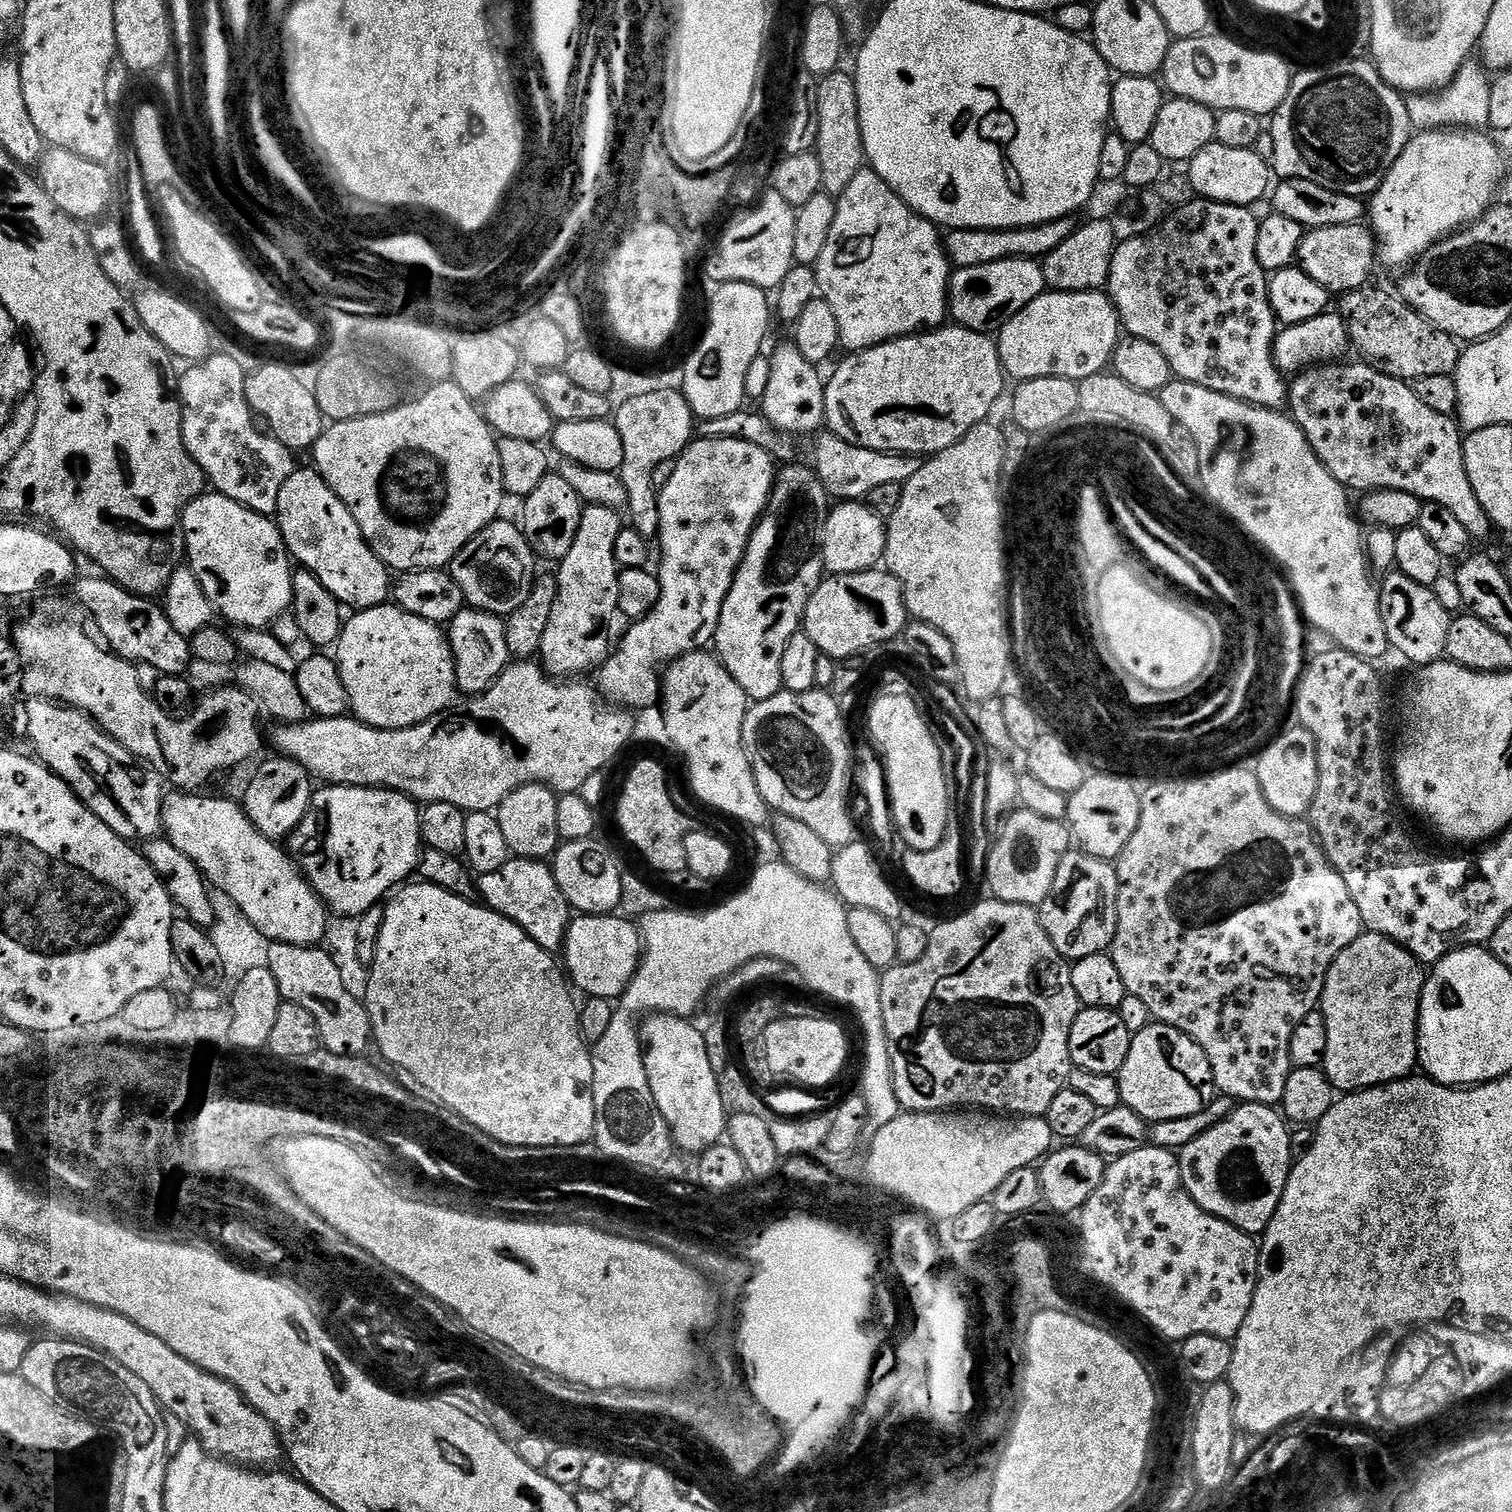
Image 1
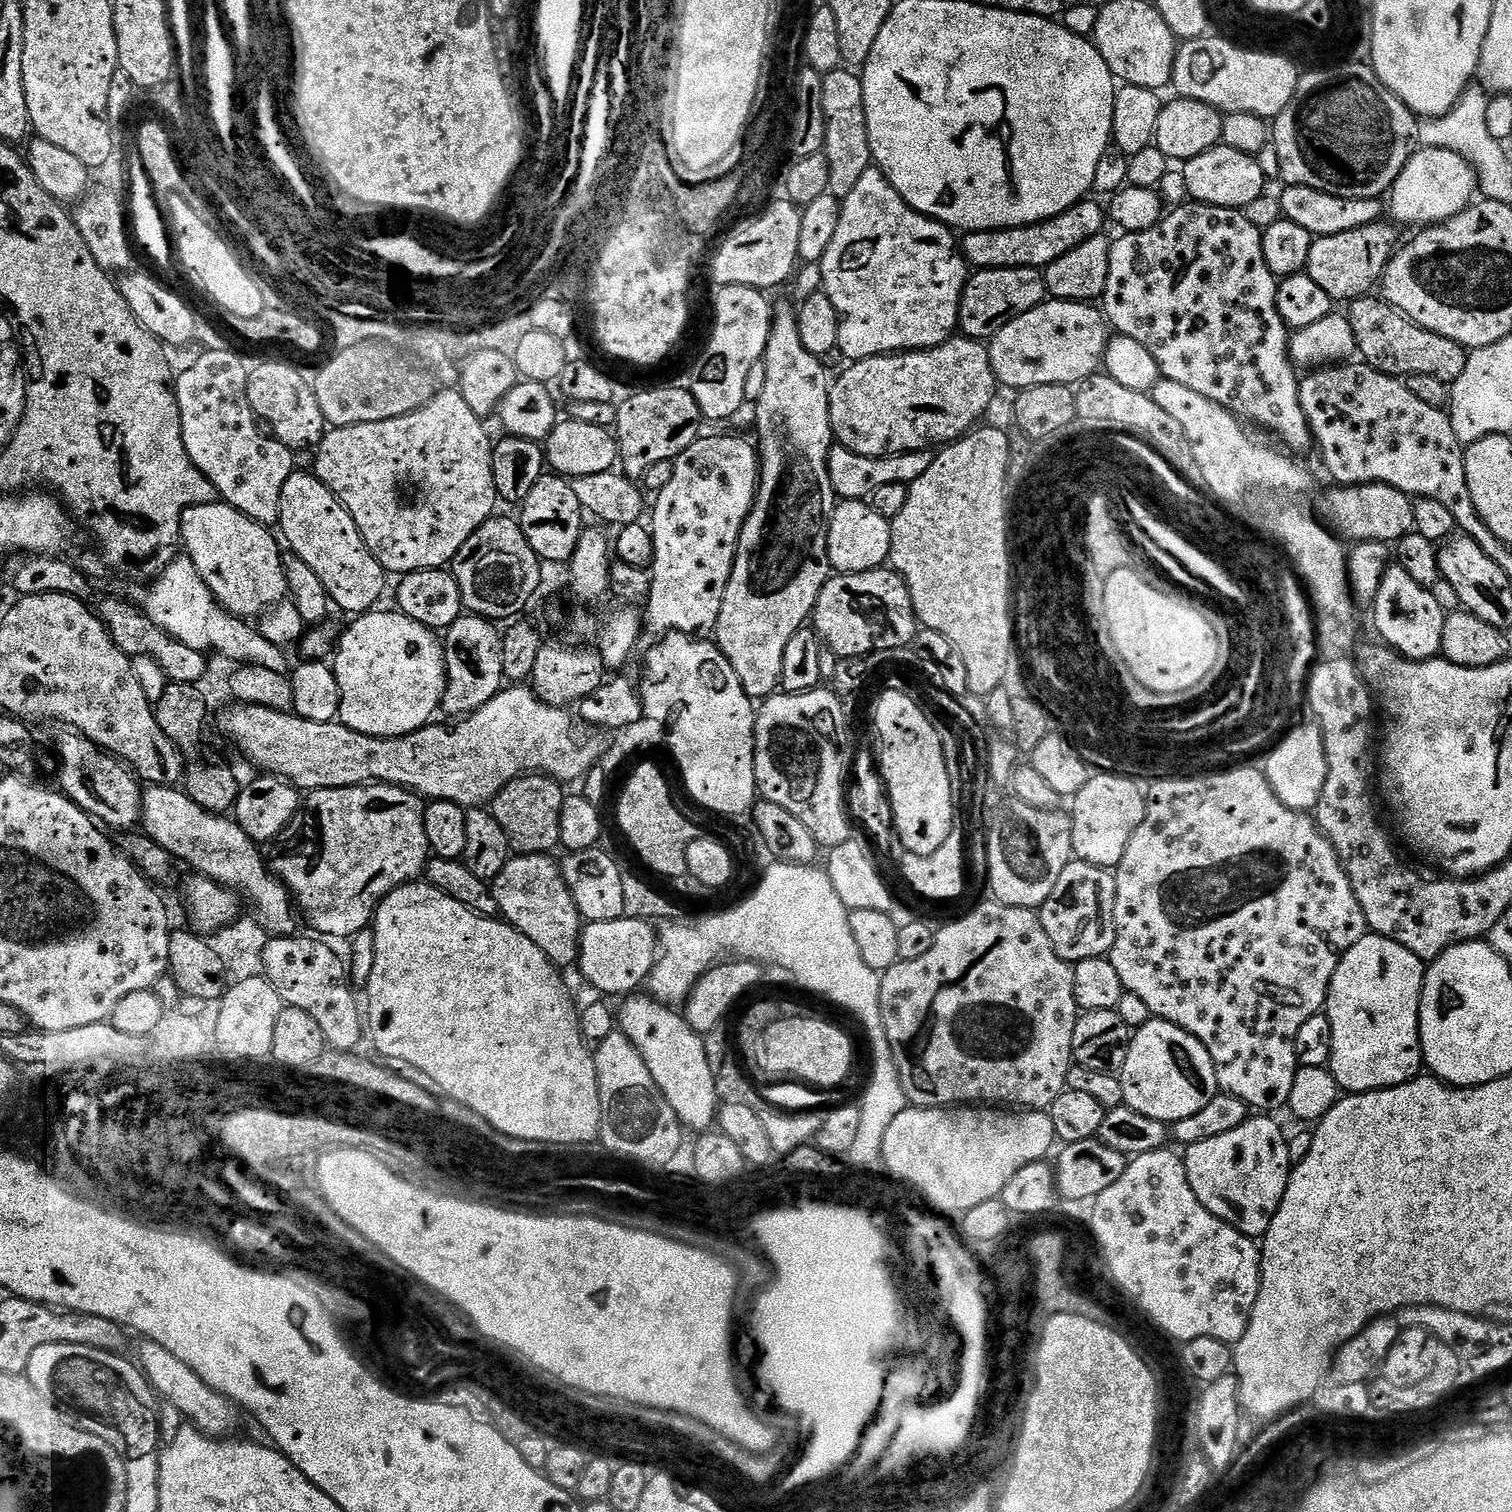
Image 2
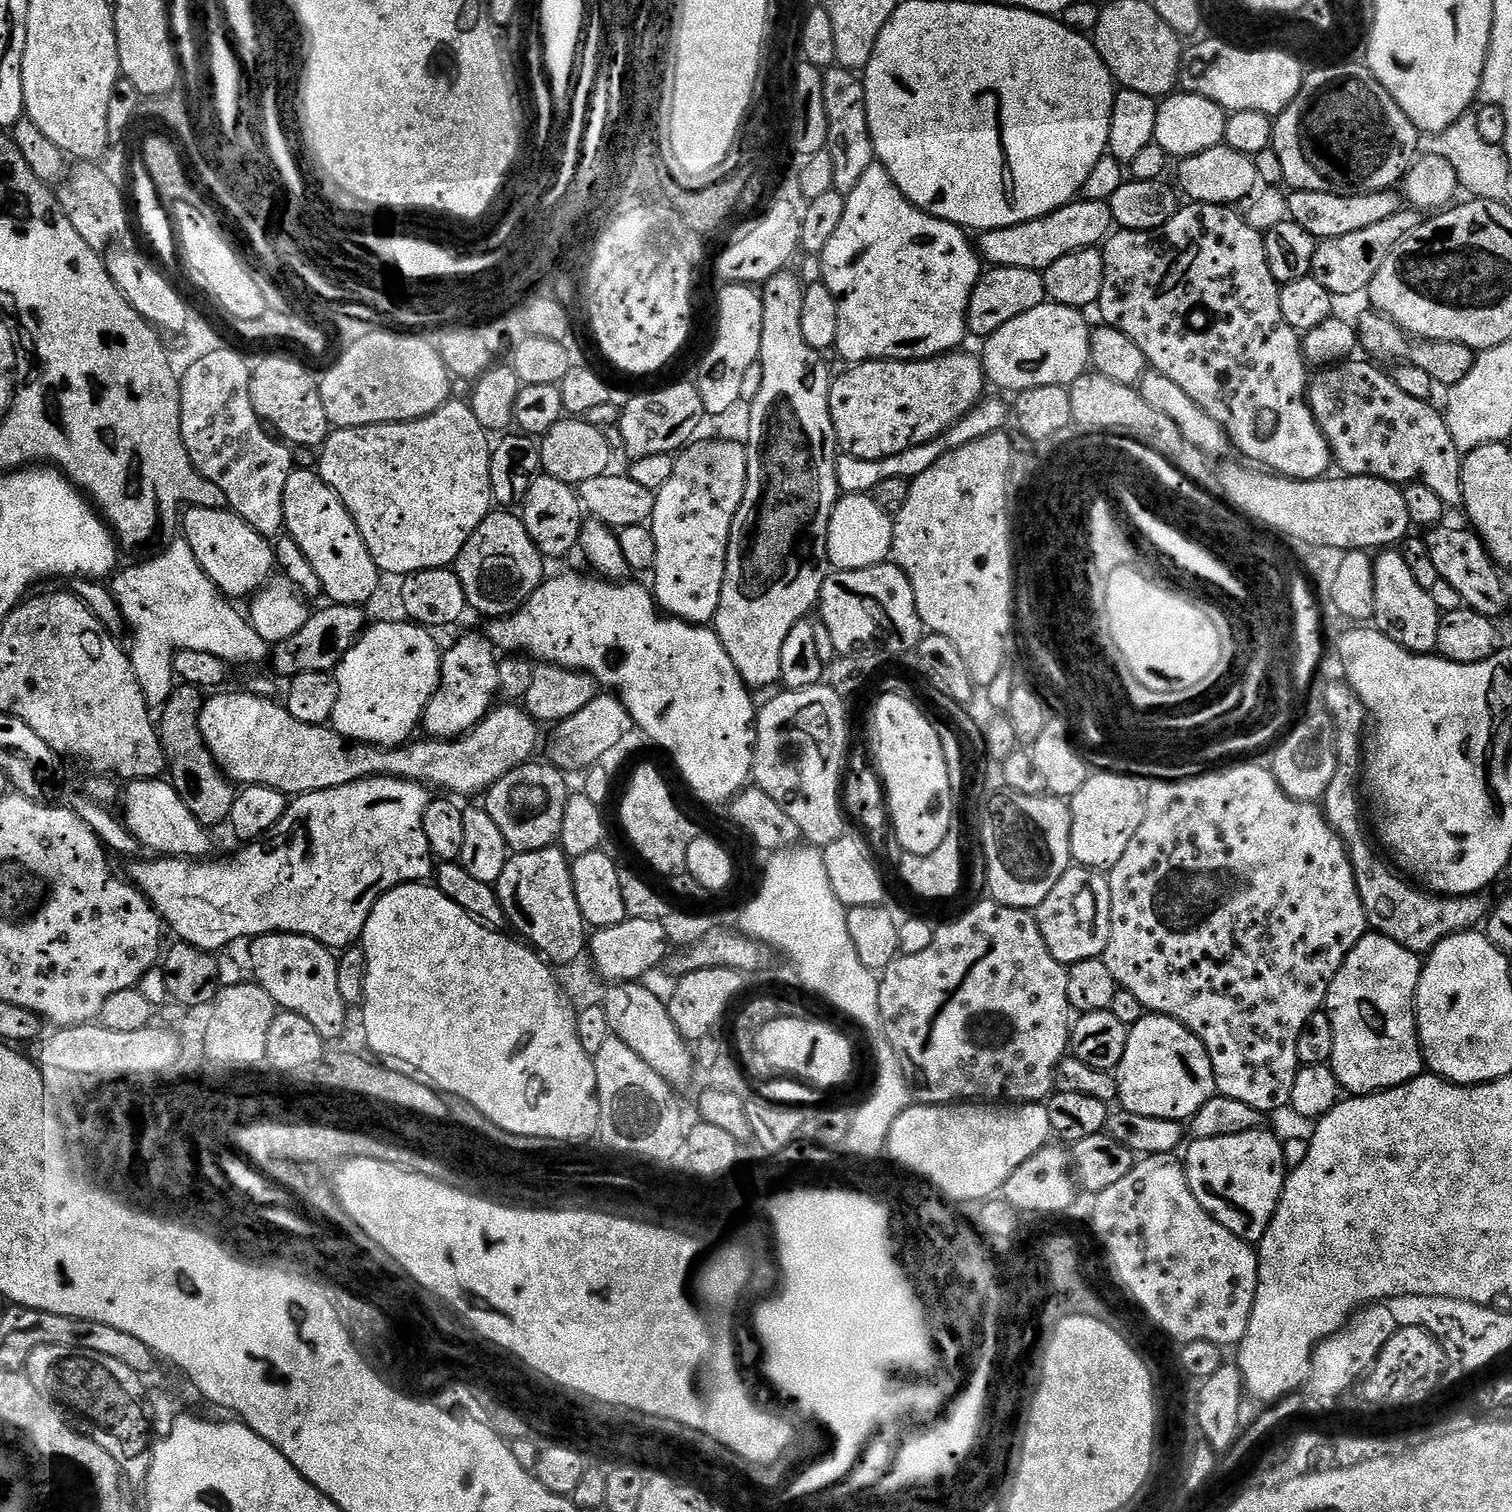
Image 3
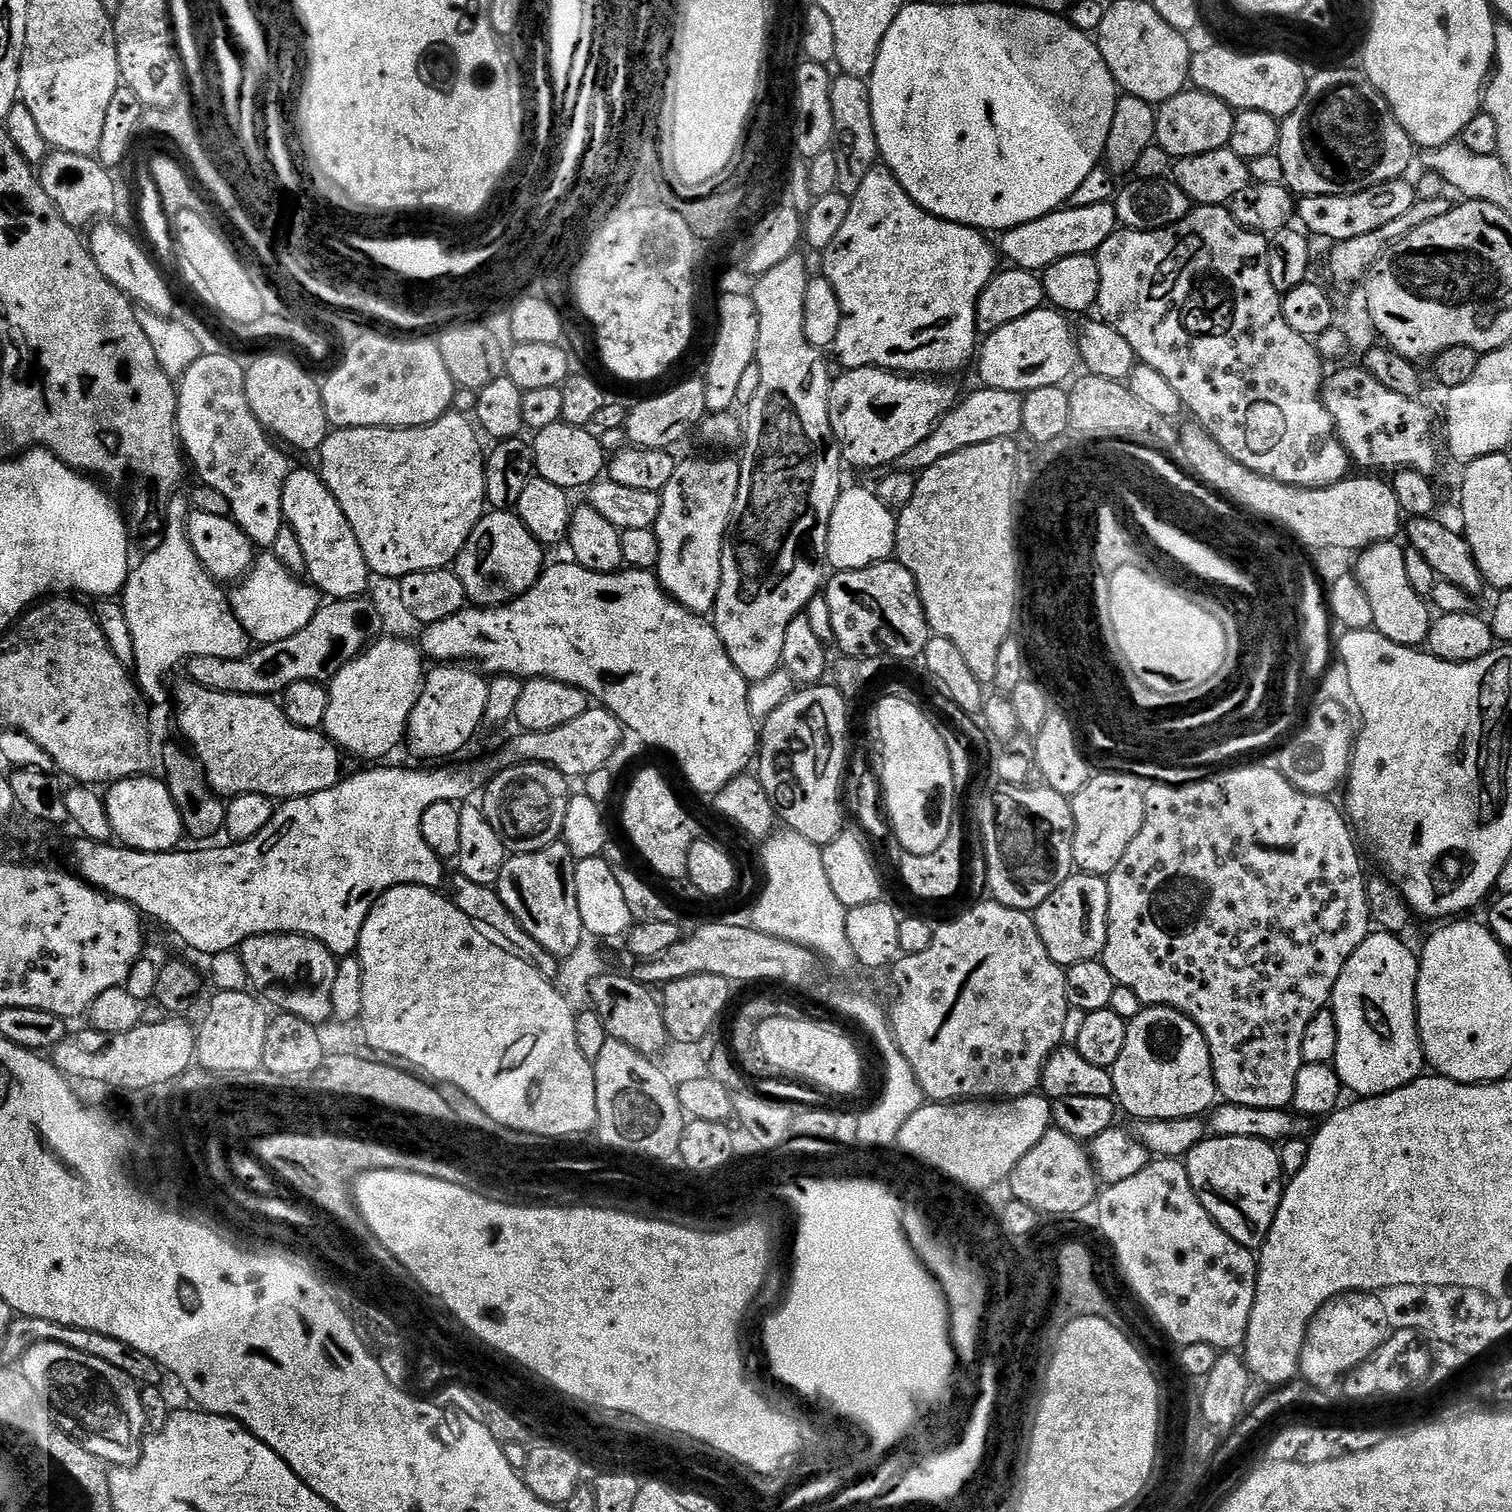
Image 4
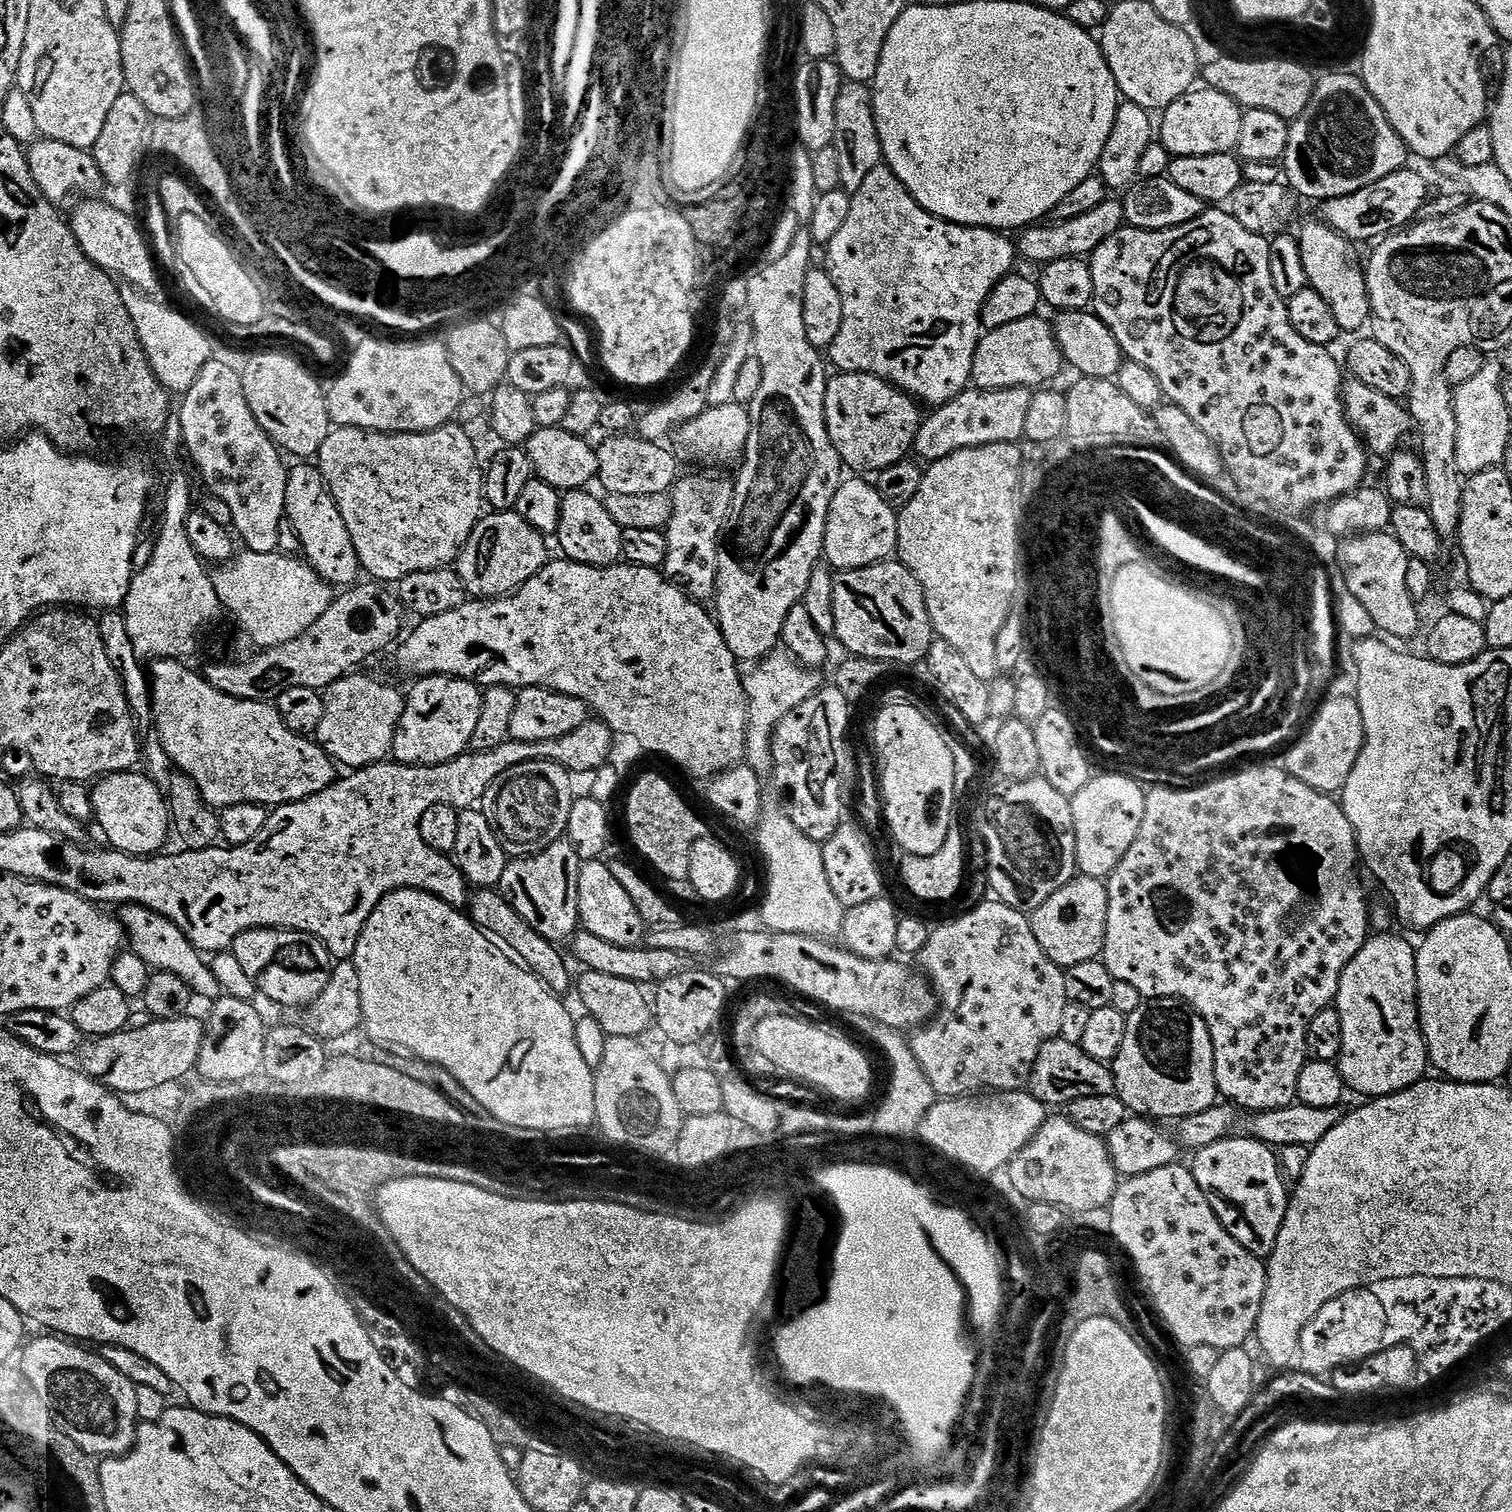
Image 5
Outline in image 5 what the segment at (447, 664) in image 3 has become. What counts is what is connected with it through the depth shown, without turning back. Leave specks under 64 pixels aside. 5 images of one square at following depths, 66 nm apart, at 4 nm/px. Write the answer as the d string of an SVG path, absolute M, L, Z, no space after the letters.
M422 676L413 684L406 692L391 759L410 766L438 766L464 755L472 748L474 730L482 715L481 685L457 676Z

